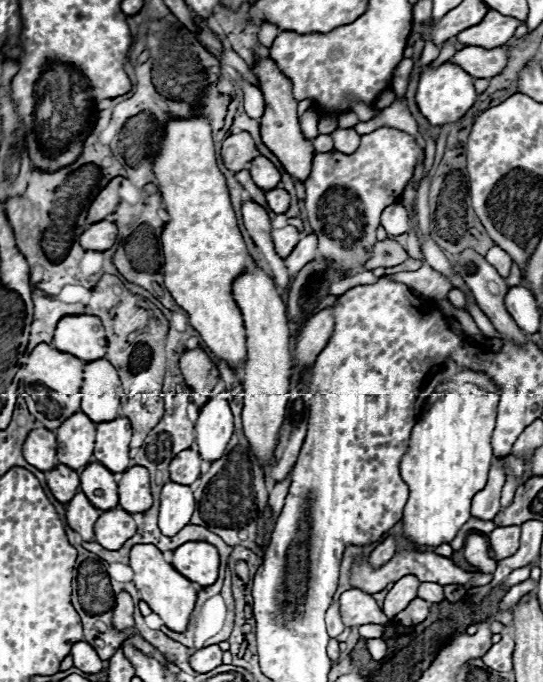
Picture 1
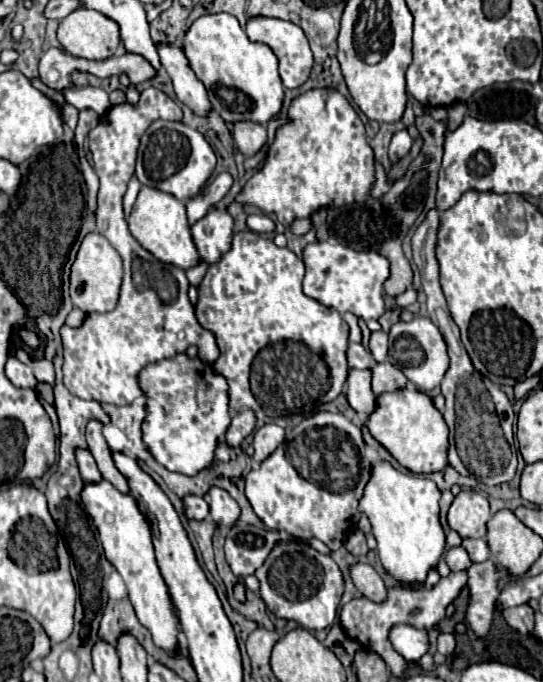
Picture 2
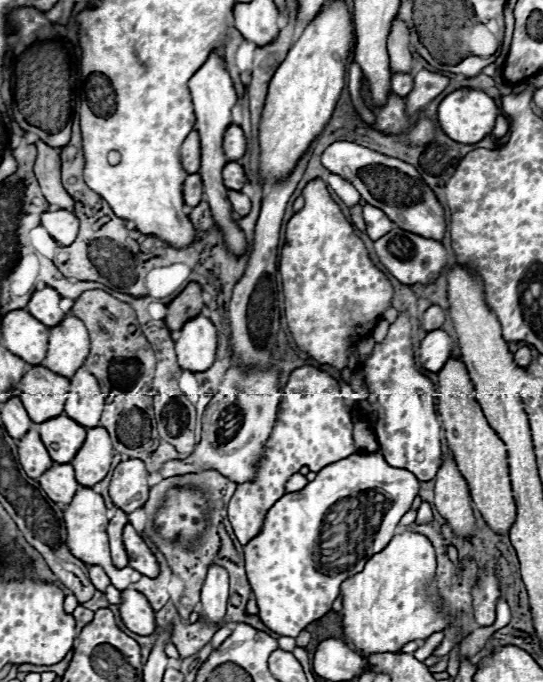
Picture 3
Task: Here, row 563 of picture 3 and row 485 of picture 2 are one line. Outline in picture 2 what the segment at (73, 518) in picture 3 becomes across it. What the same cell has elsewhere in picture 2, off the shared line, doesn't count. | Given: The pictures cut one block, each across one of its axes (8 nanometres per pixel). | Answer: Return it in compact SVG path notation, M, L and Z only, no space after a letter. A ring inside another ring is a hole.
M108 480L86 482L80 492L80 498L82 498L86 512L90 514L92 522L98 528L98 536L104 546L104 554L108 562L118 570L118 574L122 576L128 588L128 596L130 596L130 602L136 610L140 624L150 630L156 646L174 654L178 650L176 618L174 618L174 612L168 600L166 582L154 558L150 528L148 528L148 522L144 520L144 514L138 510L138 504L132 500L132 496L120 494Z

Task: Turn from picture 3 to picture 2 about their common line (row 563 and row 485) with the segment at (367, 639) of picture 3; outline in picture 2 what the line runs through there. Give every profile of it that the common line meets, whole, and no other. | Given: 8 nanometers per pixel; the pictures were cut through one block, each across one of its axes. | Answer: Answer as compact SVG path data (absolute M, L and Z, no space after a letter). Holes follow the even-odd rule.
M380 462L372 468L372 480L364 490L360 510L370 518L384 570L404 586L422 584L448 550L438 500L440 490L428 478L402 474L388 462Z

